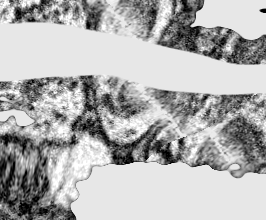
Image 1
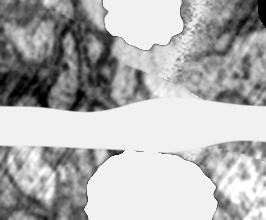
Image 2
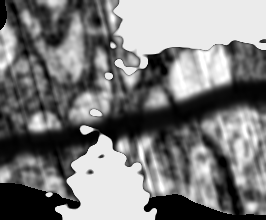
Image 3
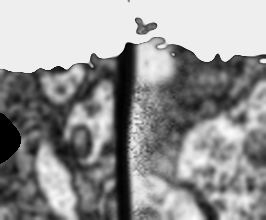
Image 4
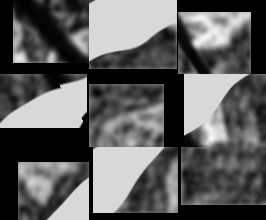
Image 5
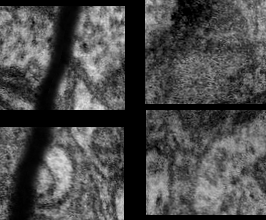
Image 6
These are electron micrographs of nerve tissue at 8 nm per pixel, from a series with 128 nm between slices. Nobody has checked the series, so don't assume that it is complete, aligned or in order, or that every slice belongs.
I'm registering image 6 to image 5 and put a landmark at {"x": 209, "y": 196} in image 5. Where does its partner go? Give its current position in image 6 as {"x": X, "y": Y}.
{"x": 198, "y": 93}

